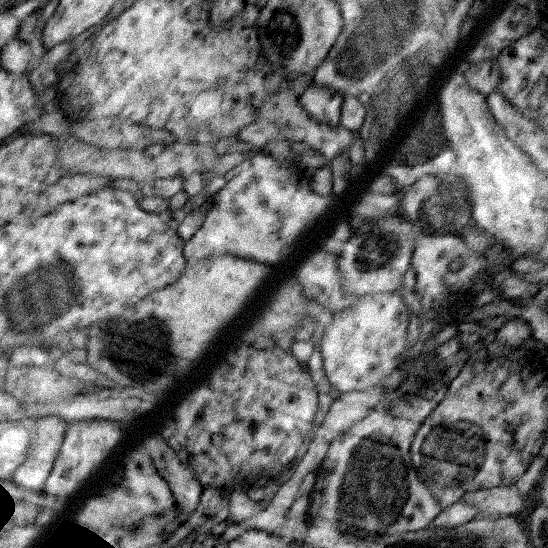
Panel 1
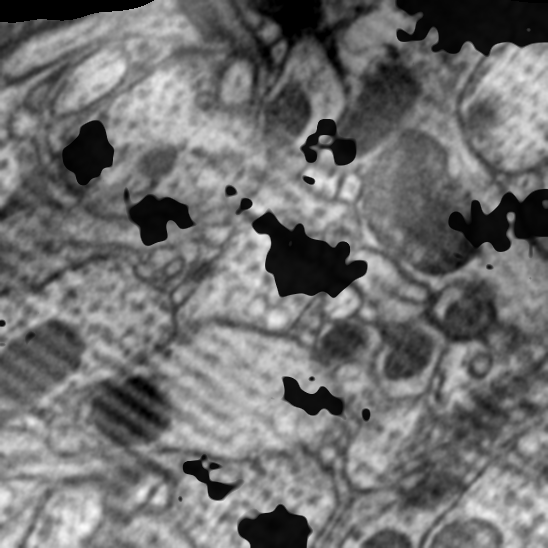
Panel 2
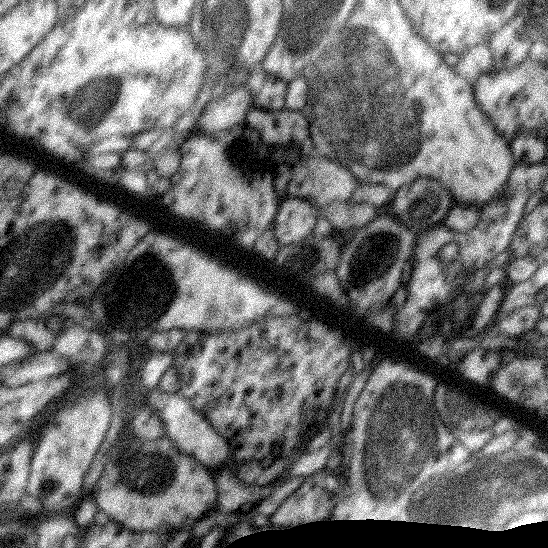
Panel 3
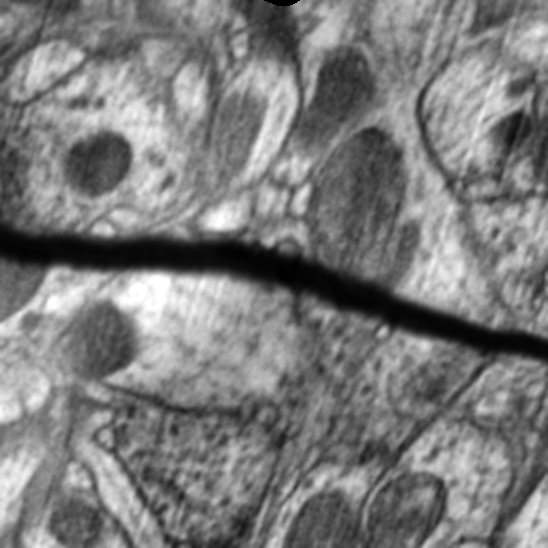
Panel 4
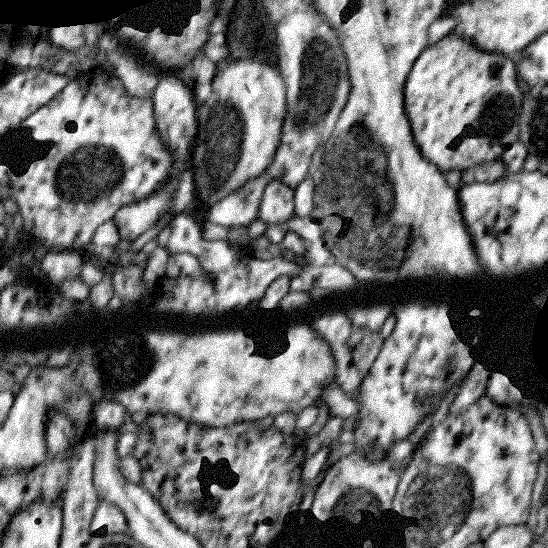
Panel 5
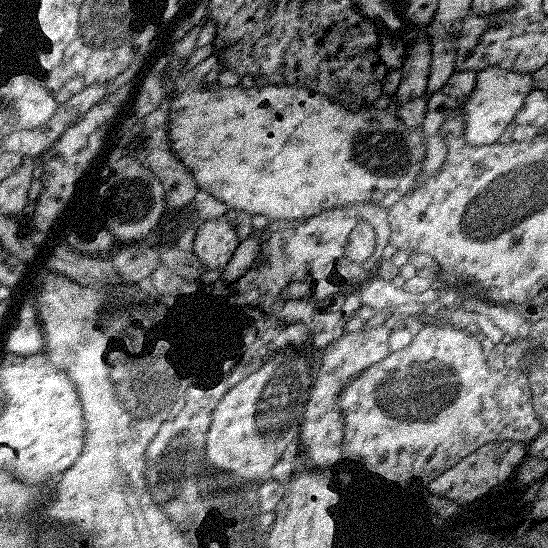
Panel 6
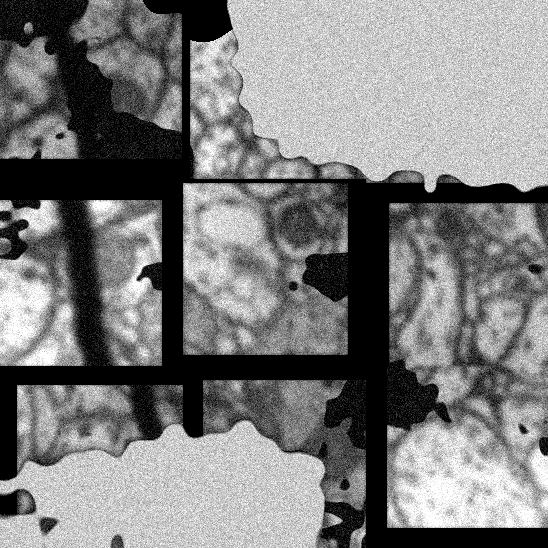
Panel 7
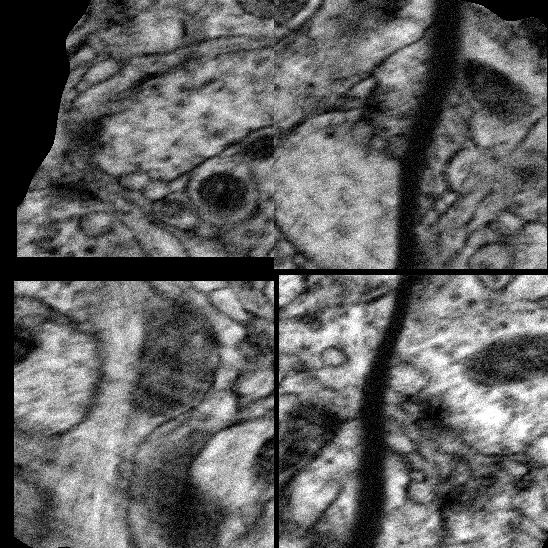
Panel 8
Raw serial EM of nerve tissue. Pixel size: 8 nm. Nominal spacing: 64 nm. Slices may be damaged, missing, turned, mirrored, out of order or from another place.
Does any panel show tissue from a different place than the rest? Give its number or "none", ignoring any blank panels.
7

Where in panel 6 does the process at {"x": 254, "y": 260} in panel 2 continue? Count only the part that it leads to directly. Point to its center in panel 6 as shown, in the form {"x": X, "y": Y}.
{"x": 313, "y": 253}

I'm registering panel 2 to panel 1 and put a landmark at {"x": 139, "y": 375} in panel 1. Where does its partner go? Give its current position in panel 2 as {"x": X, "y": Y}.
{"x": 121, "y": 434}

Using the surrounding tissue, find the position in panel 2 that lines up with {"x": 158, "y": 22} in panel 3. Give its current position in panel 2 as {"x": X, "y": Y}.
{"x": 216, "y": 108}

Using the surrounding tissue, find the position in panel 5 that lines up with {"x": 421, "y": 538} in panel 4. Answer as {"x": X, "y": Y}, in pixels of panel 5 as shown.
{"x": 457, "y": 527}

